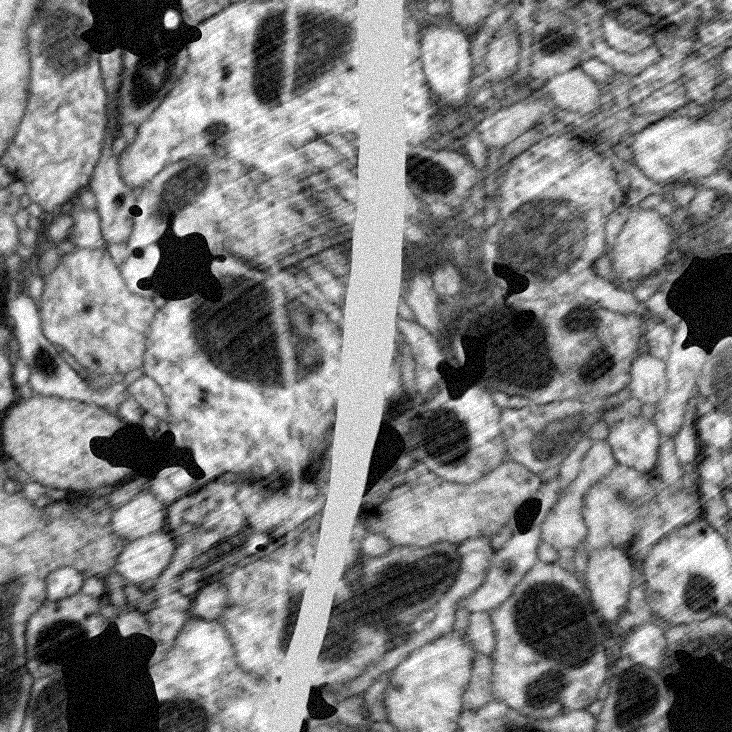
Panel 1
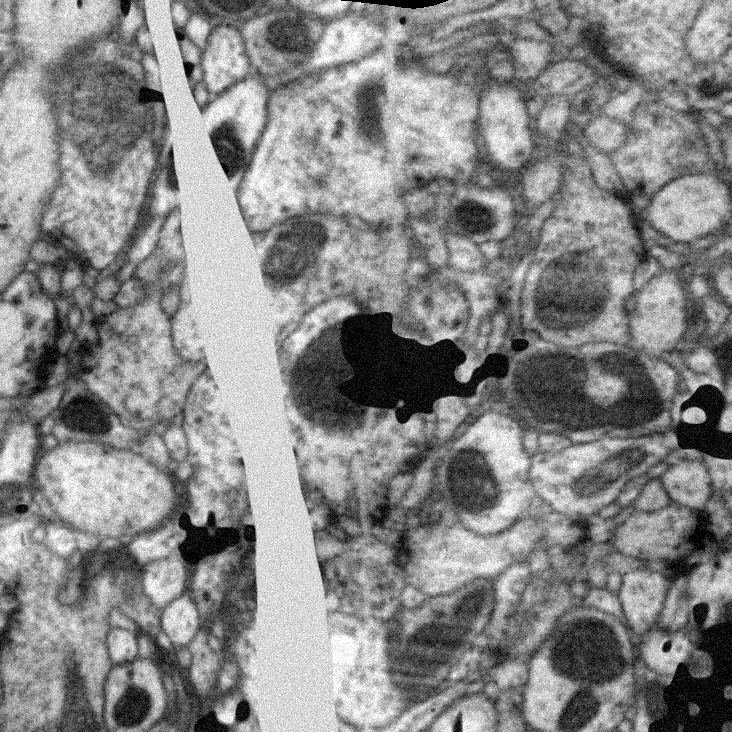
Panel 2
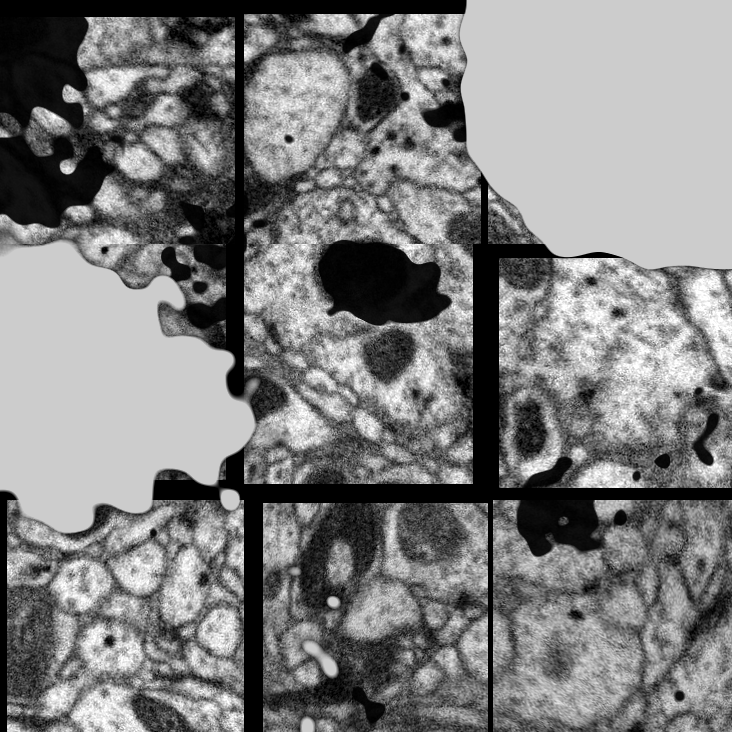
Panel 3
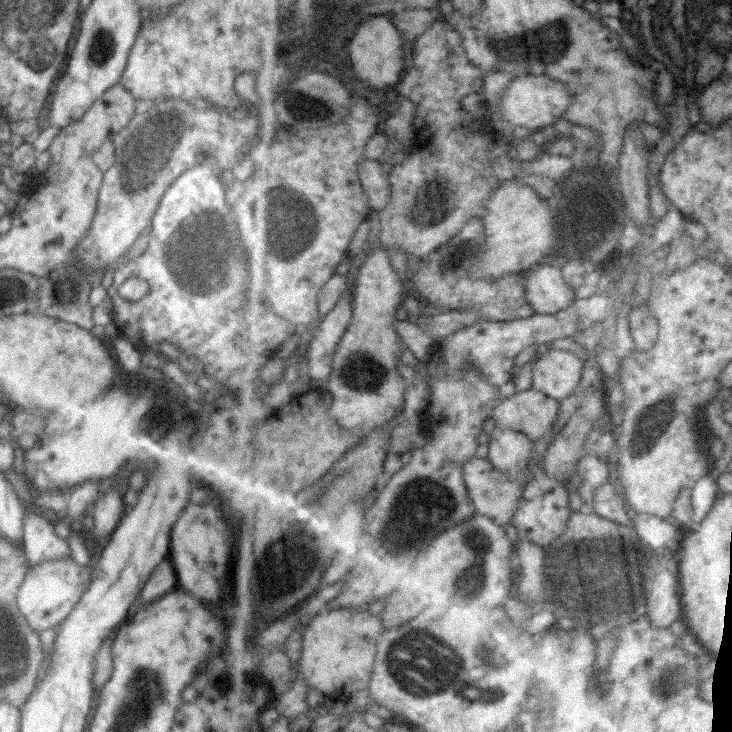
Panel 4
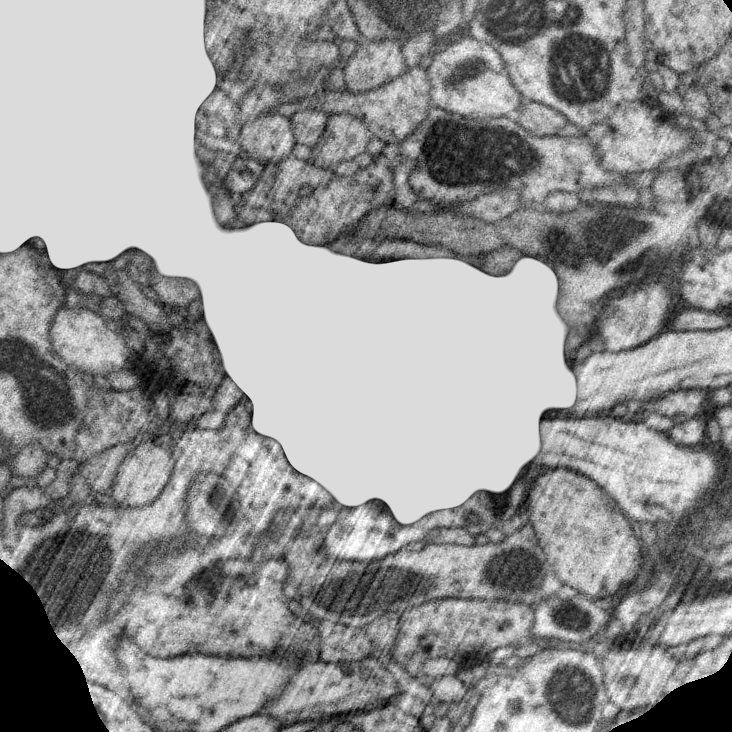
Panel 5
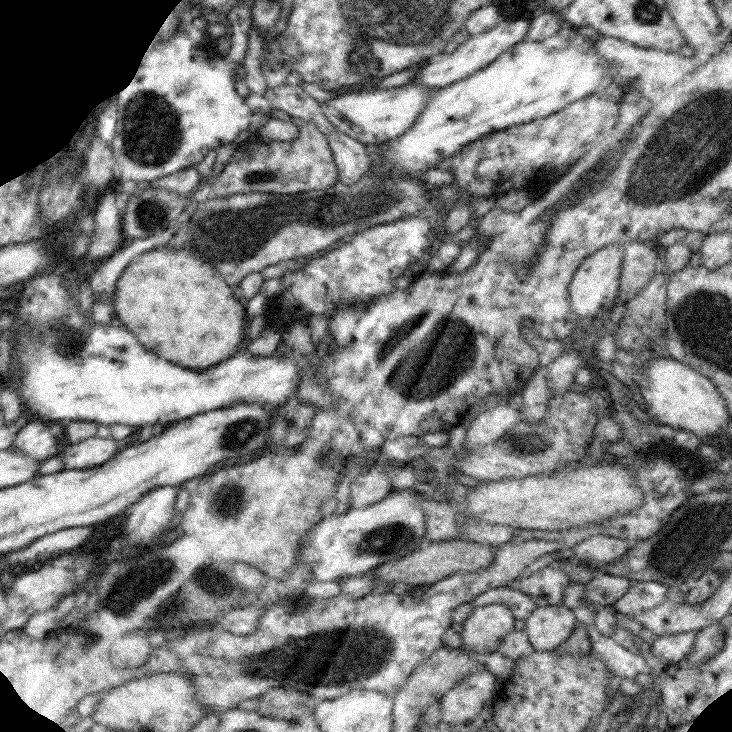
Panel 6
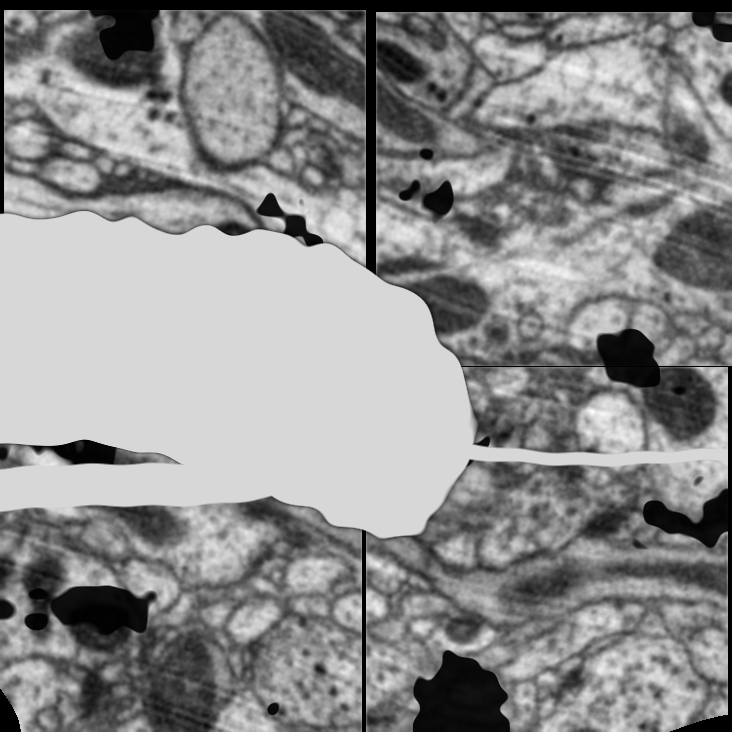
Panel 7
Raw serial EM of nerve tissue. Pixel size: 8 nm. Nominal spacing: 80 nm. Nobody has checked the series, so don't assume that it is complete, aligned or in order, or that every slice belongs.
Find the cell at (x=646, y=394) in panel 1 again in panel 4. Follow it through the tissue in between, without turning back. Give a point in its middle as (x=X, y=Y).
(x=547, y=294)

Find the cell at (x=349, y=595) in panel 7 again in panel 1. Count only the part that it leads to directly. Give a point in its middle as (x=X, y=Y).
(x=636, y=442)

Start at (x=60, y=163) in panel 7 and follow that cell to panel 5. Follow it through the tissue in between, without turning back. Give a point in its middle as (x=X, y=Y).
(x=691, y=402)

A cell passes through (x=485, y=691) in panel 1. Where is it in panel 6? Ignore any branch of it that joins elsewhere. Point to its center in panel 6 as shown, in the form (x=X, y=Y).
(x=282, y=705)

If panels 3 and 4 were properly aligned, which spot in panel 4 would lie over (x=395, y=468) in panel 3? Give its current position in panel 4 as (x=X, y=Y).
(x=397, y=202)

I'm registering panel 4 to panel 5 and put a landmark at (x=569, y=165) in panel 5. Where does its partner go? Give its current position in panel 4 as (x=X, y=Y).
(x=351, y=595)

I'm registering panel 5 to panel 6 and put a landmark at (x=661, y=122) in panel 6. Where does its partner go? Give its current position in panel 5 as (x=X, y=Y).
(x=93, y=609)

